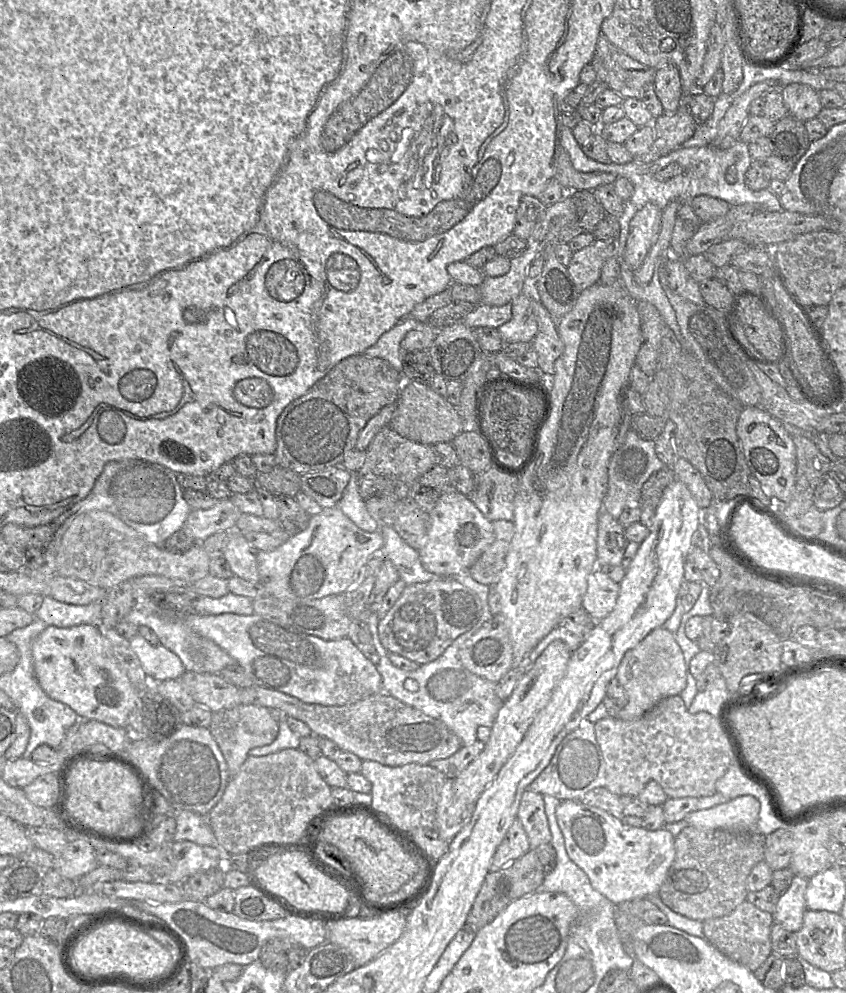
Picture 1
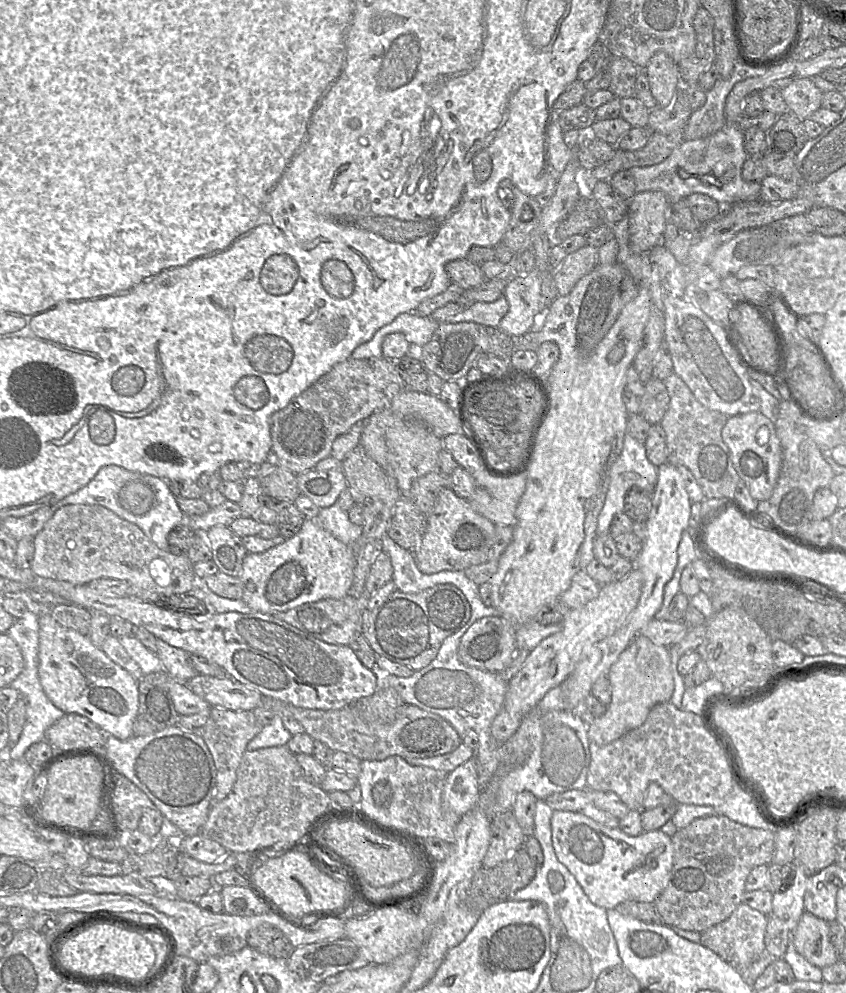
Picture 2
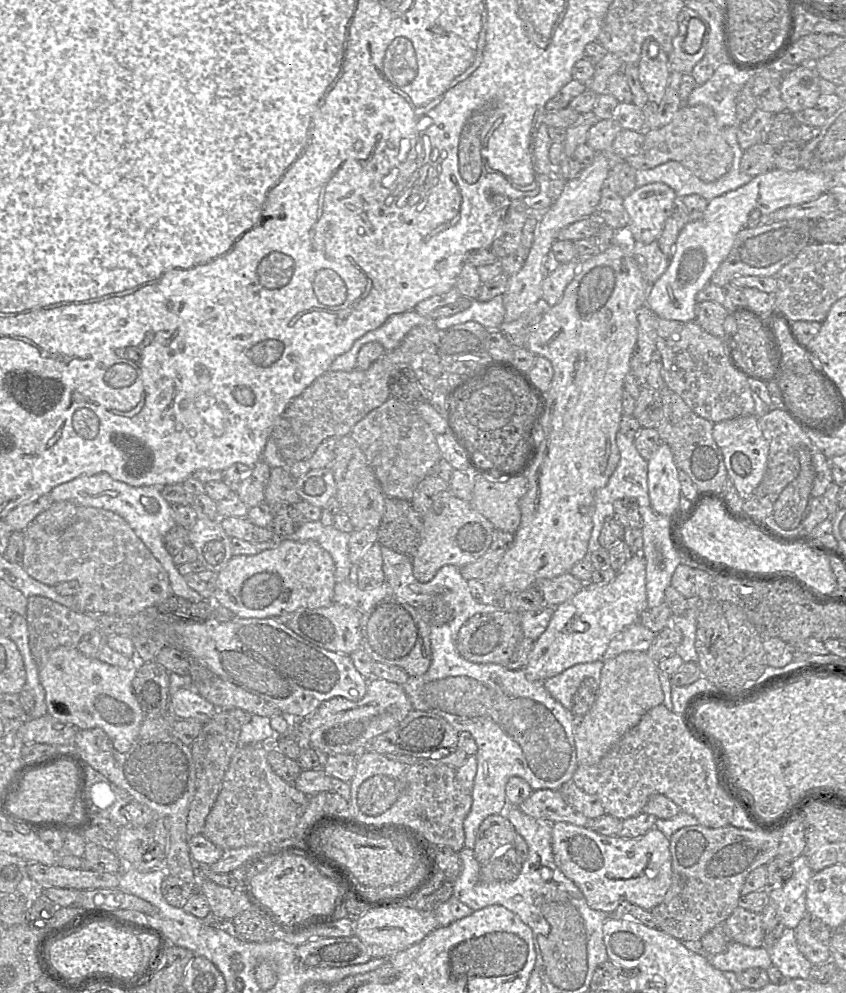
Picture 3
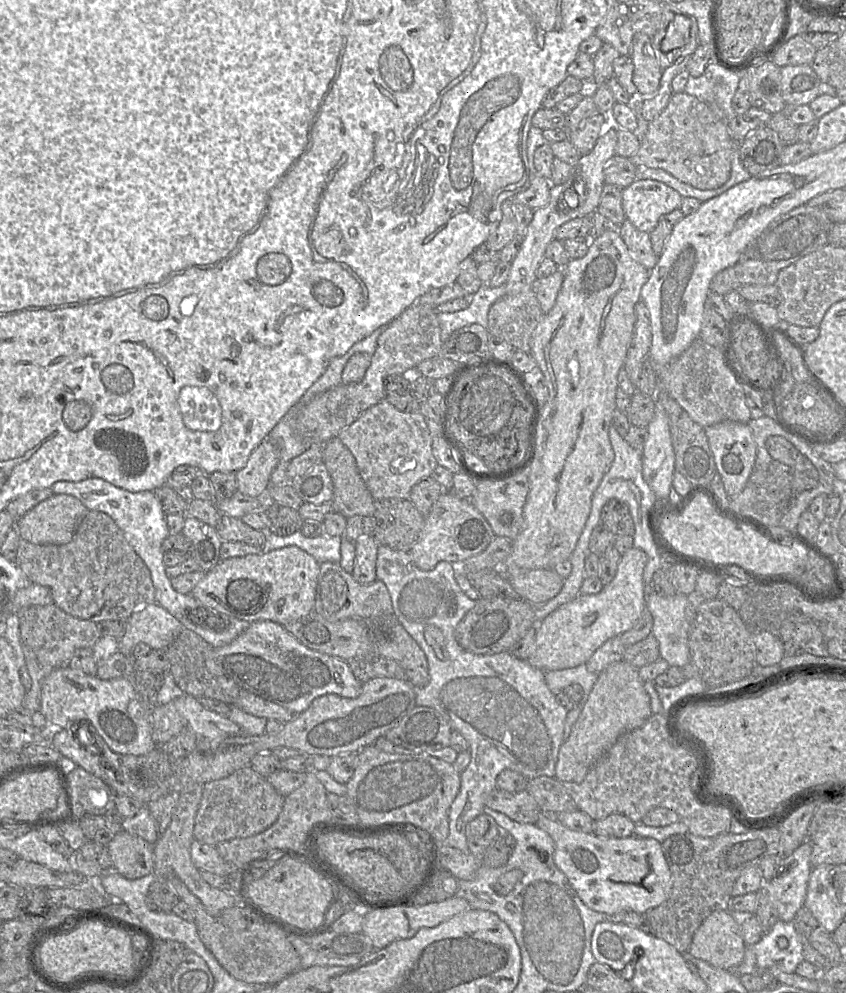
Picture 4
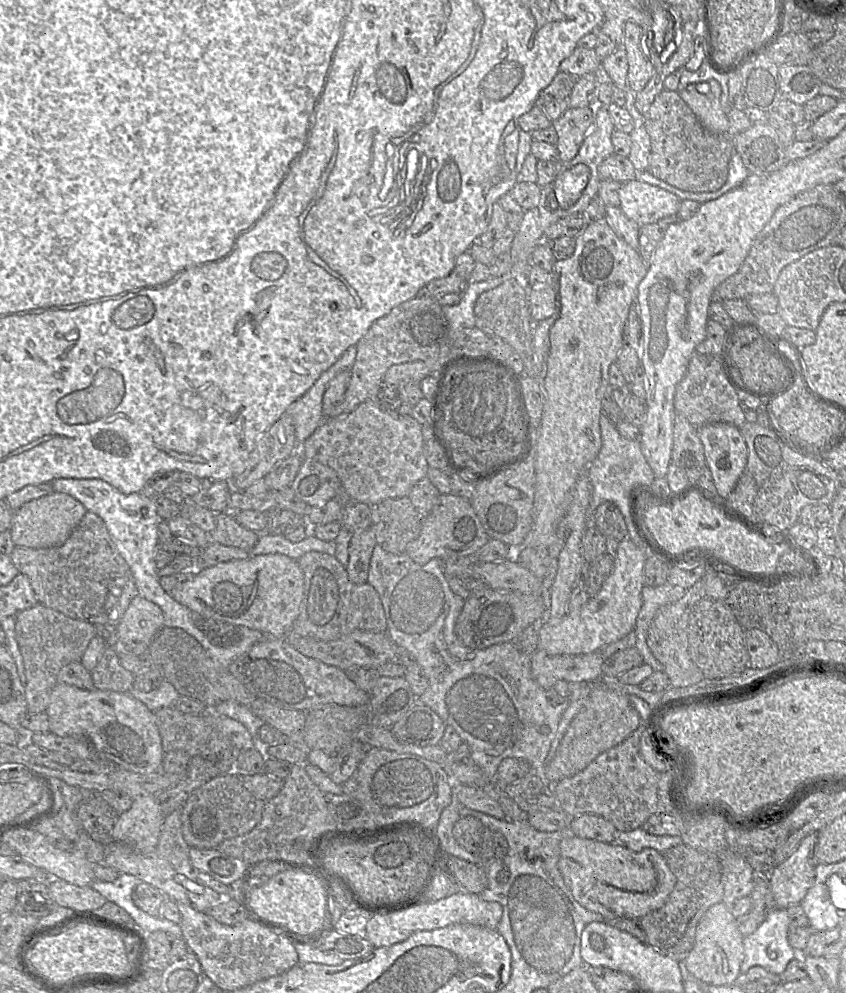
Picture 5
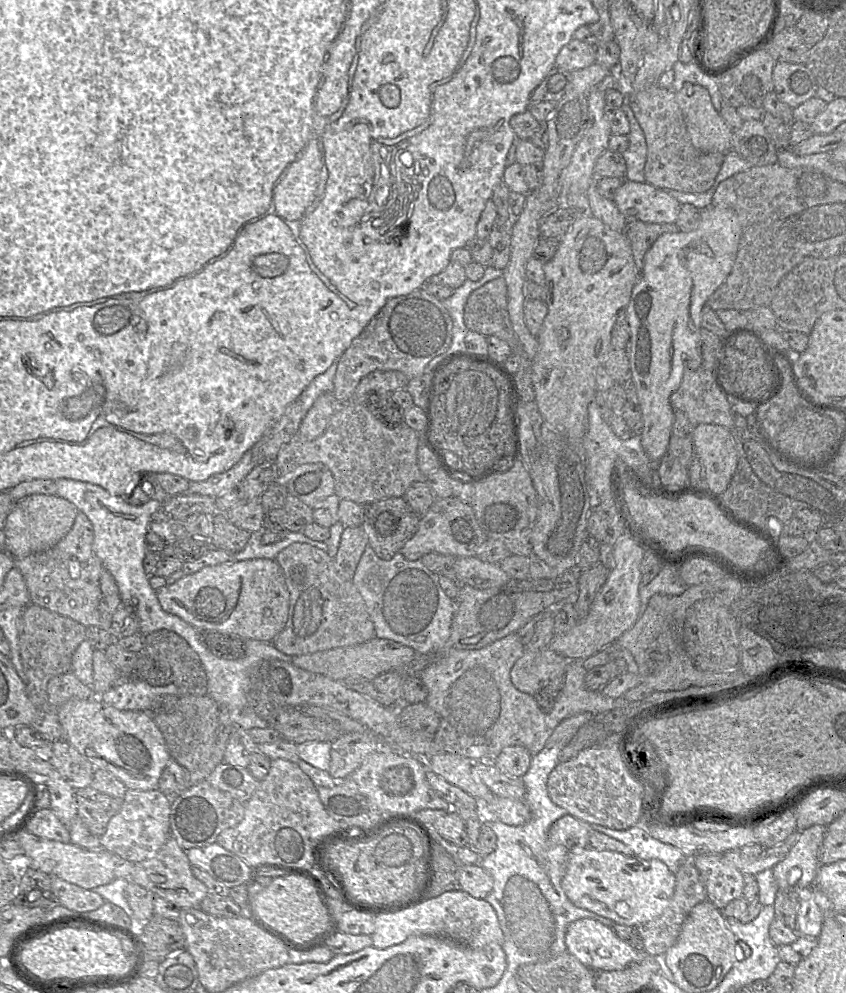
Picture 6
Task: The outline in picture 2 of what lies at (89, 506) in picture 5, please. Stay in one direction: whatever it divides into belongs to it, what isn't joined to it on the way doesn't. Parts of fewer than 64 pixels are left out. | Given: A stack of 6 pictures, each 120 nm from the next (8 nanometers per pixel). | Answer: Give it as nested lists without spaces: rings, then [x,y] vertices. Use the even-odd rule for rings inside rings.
[[[120,466],[102,467],[81,489],[59,500],[56,504],[88,504],[103,506],[122,519],[138,526],[160,549],[168,549],[167,535],[170,530],[185,520],[166,480],[148,474],[129,471]]]

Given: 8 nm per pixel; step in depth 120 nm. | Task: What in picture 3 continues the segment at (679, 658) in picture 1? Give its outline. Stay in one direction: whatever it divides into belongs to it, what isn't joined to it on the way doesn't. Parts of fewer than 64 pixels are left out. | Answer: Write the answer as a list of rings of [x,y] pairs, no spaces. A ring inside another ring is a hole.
[[[624,652],[604,660],[597,698],[575,729],[578,766],[597,764],[650,709],[663,701],[658,663],[646,652]]]

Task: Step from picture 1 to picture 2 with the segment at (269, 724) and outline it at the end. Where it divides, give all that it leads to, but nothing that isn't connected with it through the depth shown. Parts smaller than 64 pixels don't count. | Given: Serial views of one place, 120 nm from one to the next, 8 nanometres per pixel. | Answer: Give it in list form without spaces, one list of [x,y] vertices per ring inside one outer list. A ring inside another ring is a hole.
[[[211,708],[202,737],[212,755],[216,768],[215,796],[212,806],[223,800],[232,790],[237,776],[237,769],[247,744],[260,732],[260,726],[253,711],[235,711],[226,708]]]

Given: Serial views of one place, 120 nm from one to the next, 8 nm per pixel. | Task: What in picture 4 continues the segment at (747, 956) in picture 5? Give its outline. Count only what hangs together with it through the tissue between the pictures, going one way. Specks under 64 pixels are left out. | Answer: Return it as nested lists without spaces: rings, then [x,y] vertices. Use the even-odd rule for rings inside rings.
[[[779,919],[769,932],[764,933],[761,939],[752,945],[757,969],[769,969],[776,965],[785,973],[795,973],[797,966],[804,961],[803,938],[806,937],[797,932],[793,922],[784,922]]]

